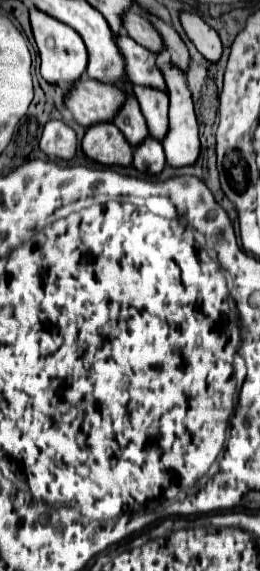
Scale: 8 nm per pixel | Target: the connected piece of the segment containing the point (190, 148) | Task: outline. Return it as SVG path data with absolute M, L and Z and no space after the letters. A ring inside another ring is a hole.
M173 62L159 64L159 70L163 72L163 78L167 82L167 92L169 92L169 100L171 100L171 104L169 104L169 130L163 138L167 162L171 166L189 166L199 156L199 124L197 124L195 110L193 110L193 100L191 100L191 92L187 86L187 78L181 68L173 66Z

